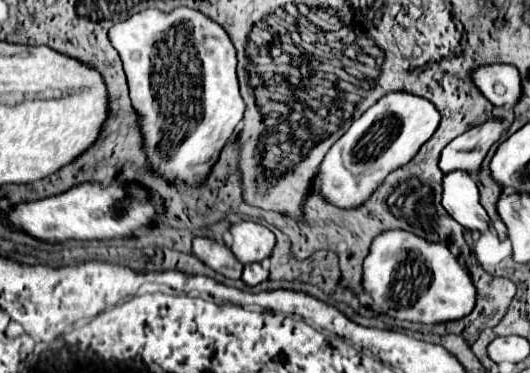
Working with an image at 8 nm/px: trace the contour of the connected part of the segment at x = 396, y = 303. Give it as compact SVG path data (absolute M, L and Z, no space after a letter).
M407 231L375 237L363 263L363 289L373 297L373 311L411 323L445 323L463 319L475 307L475 289L469 273L445 243L429 243Z

